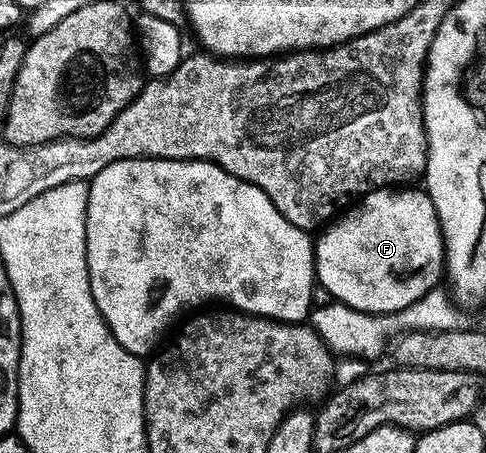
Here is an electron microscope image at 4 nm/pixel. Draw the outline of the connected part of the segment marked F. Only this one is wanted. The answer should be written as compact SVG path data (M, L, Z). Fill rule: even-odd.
M424 189L374 190L327 229L314 243L316 281L346 306L371 314L399 311L423 298L442 279L443 233Z

